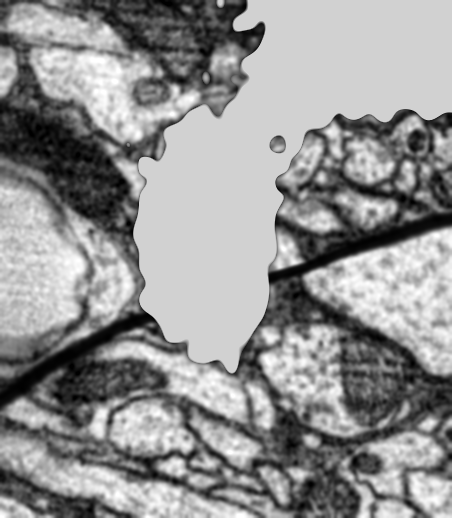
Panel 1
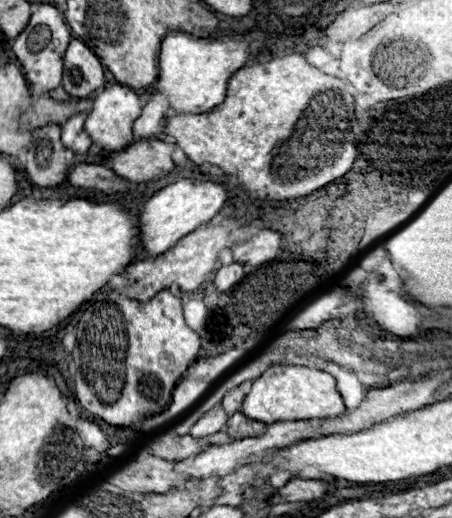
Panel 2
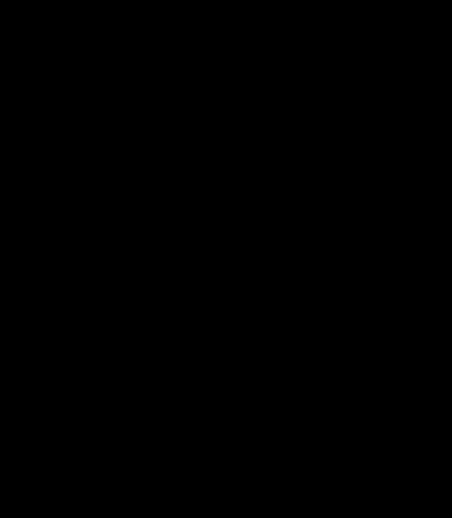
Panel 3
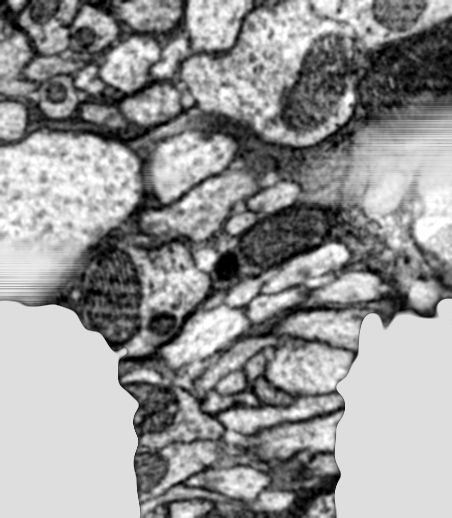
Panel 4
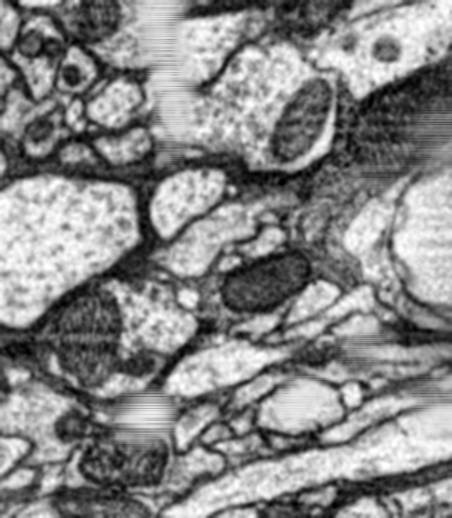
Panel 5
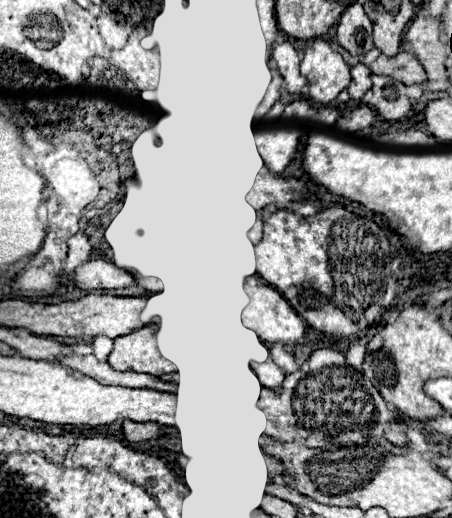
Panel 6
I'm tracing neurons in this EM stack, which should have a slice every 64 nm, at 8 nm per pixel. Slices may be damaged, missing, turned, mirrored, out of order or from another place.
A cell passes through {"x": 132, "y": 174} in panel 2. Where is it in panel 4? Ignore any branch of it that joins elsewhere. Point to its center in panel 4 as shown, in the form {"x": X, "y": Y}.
{"x": 160, "y": 104}

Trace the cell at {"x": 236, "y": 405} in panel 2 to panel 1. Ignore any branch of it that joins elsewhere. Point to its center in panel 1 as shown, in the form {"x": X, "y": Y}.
{"x": 204, "y": 461}

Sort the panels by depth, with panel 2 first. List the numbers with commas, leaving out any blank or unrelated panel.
2, 4, 6, 5, 1

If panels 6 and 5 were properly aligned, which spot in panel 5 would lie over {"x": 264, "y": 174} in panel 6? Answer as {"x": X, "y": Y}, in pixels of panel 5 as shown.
{"x": 171, "y": 245}

